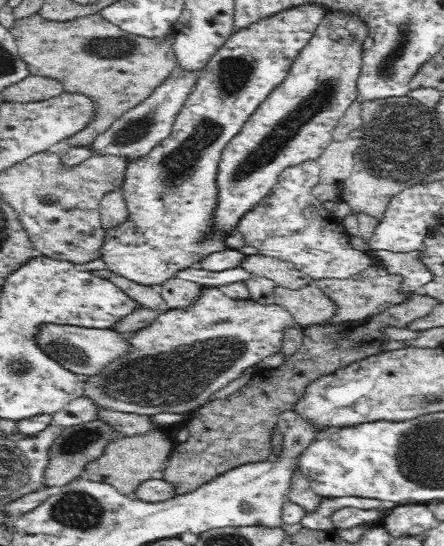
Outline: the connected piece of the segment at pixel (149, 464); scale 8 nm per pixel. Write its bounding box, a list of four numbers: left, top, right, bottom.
[82,428,173,496]

